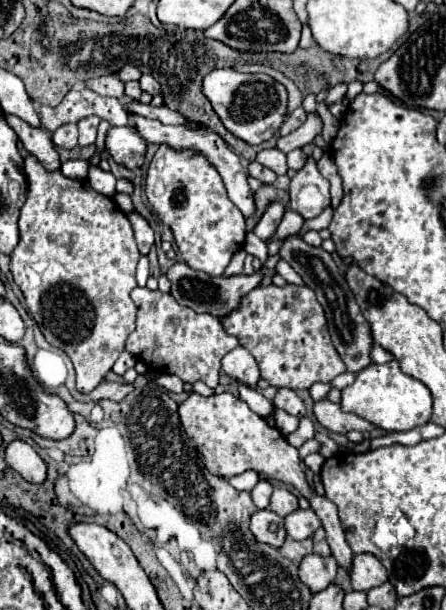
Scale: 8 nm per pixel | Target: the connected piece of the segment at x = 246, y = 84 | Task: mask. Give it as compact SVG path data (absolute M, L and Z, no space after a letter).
M213 69L203 79L203 95L211 101L221 123L241 141L259 145L275 135L287 115L287 91L265 73L239 73L235 69Z

